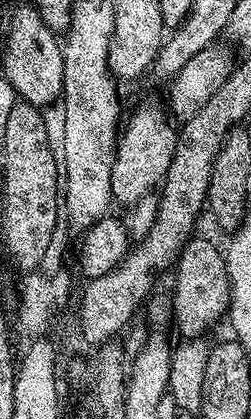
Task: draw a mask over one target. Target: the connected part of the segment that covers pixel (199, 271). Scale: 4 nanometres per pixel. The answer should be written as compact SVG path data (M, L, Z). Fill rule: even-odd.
M195 235L178 253L173 275L173 297L169 299L172 324L175 323L180 338L198 340L229 310L230 279L224 252L211 240Z

